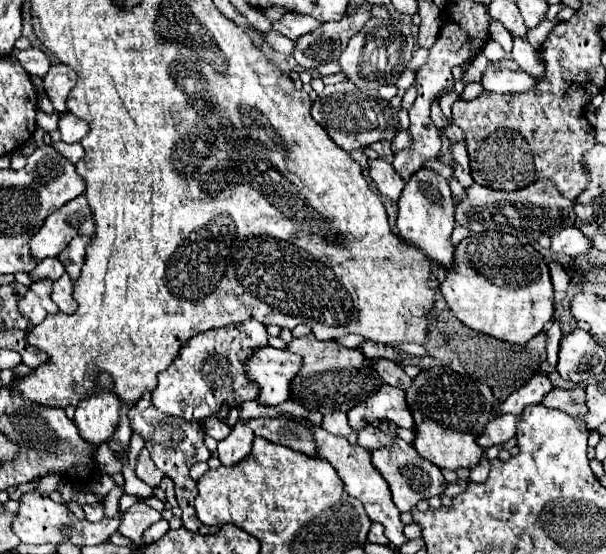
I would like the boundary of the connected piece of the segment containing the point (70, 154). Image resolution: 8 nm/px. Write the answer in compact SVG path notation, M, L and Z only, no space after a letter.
M58 140L58 142L54 142L52 146L54 146L56 152L60 152L60 154L62 154L66 160L70 160L72 164L76 164L76 162L84 156L84 148L82 148L78 142L74 142L74 144L66 144L66 142Z

